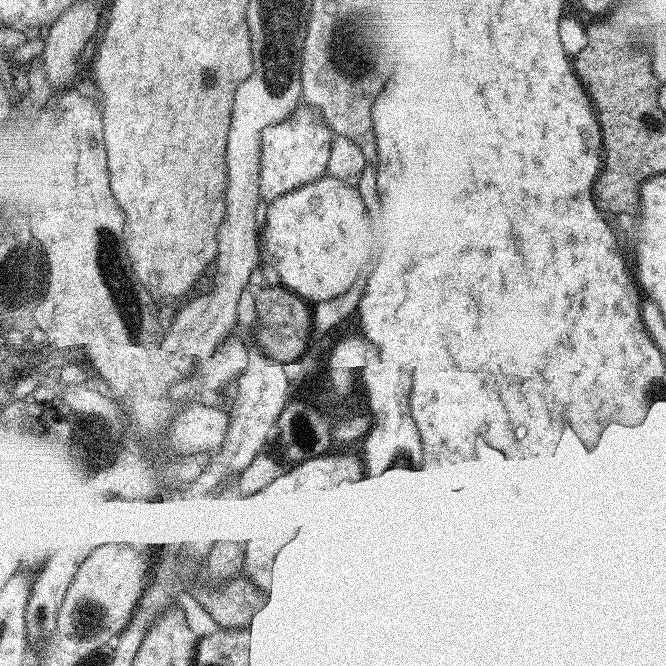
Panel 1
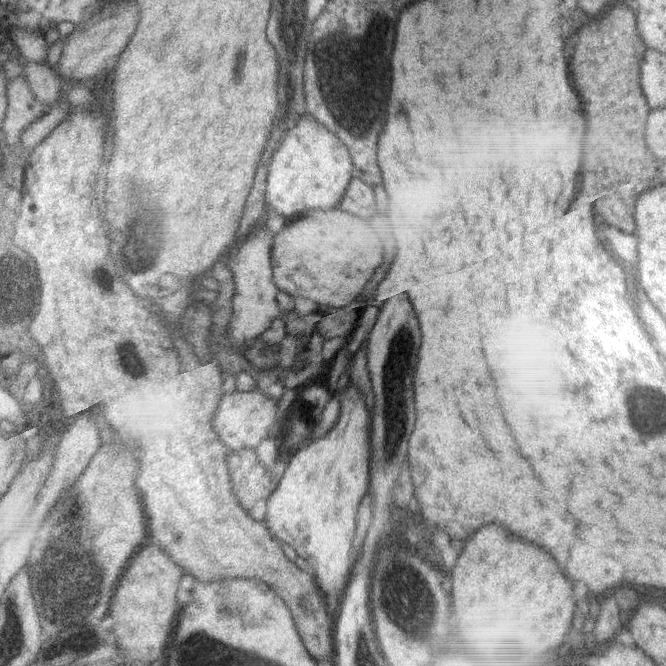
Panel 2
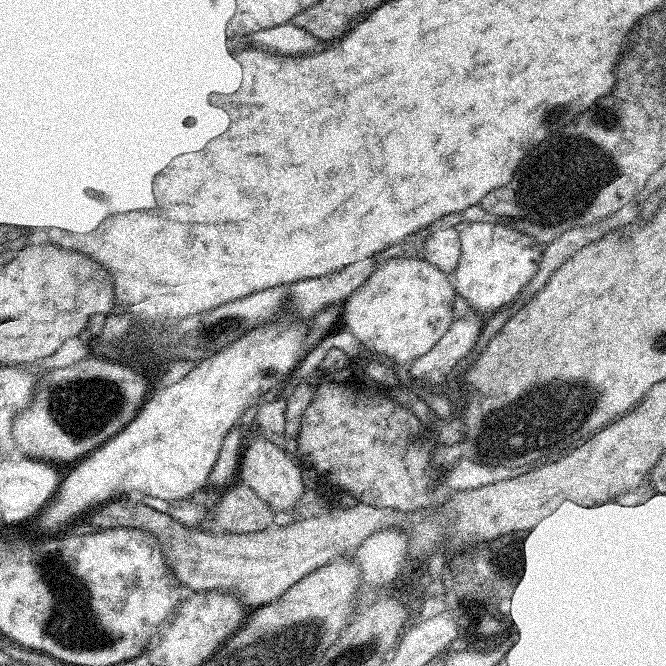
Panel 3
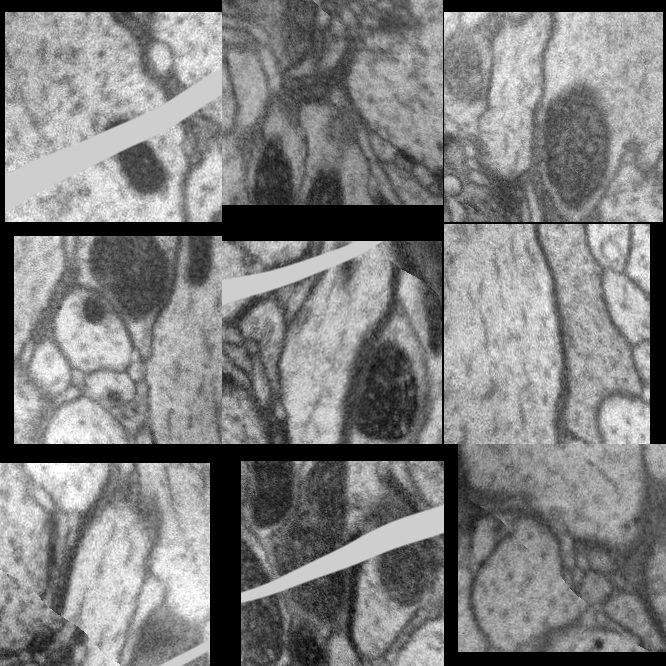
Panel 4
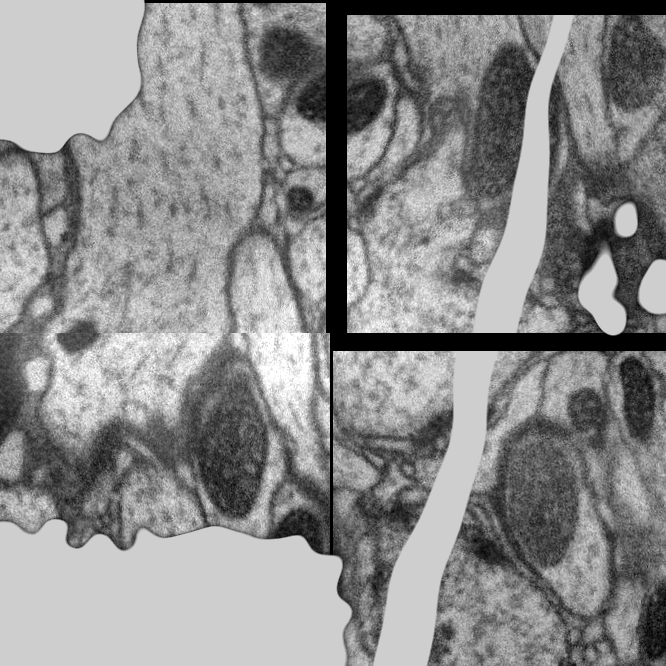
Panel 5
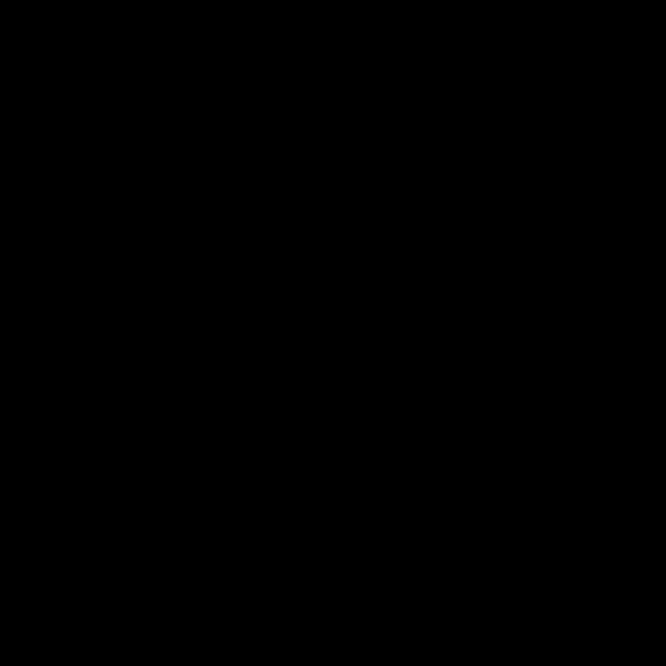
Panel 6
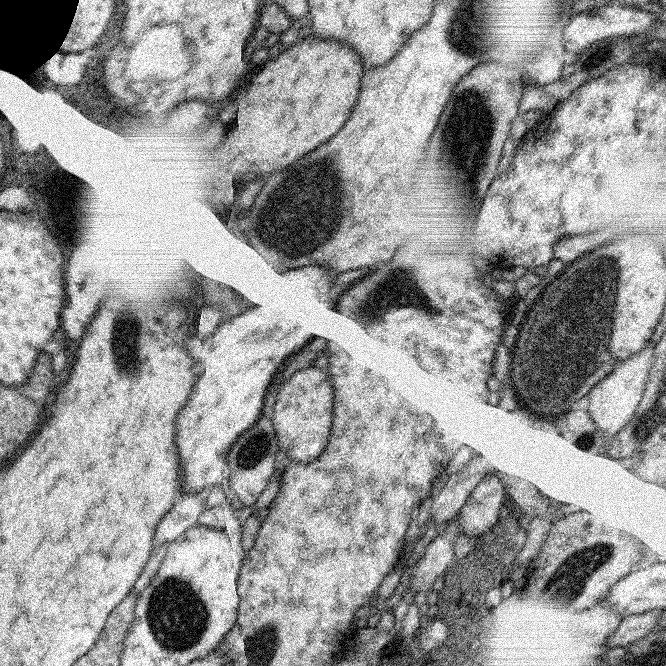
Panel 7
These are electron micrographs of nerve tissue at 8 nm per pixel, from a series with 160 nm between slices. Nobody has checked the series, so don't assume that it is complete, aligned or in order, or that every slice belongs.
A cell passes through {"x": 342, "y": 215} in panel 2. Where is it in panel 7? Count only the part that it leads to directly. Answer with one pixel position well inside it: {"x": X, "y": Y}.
{"x": 303, "y": 411}

